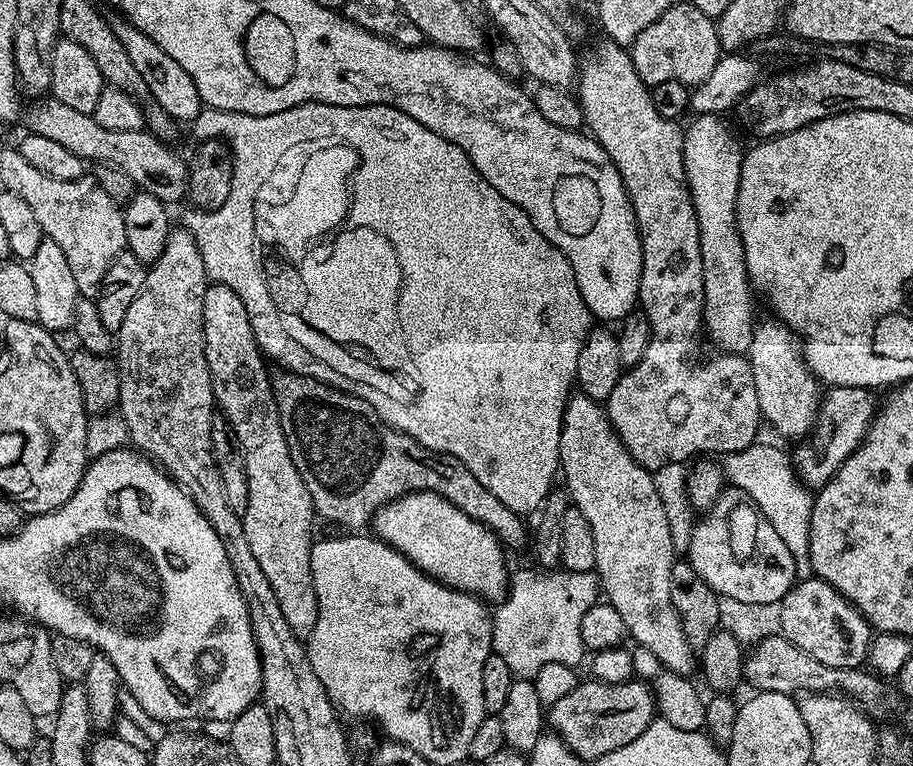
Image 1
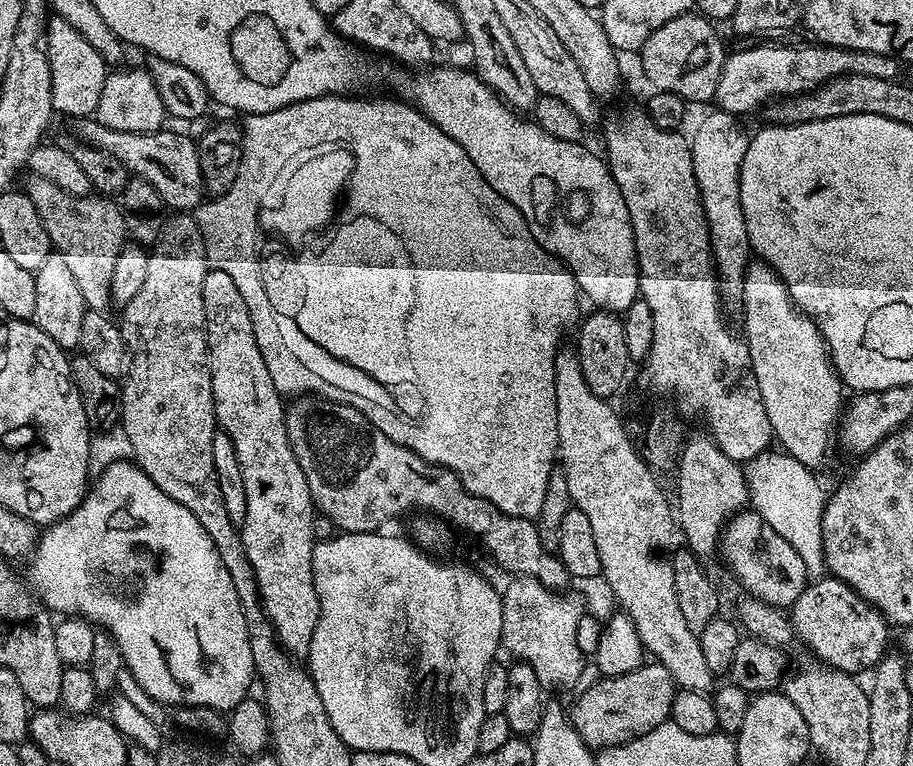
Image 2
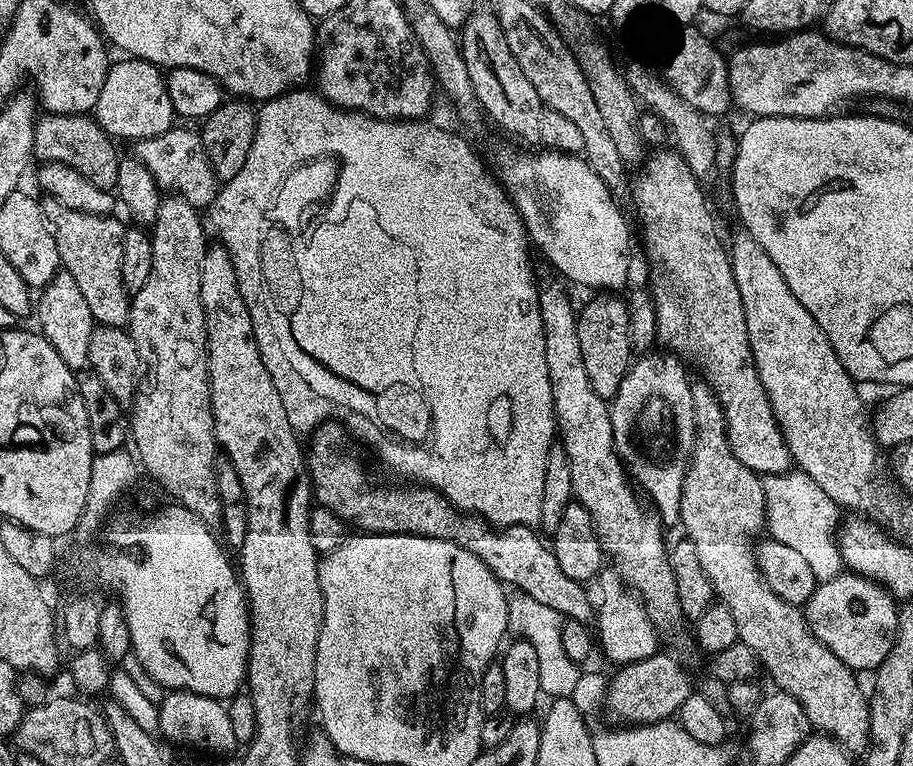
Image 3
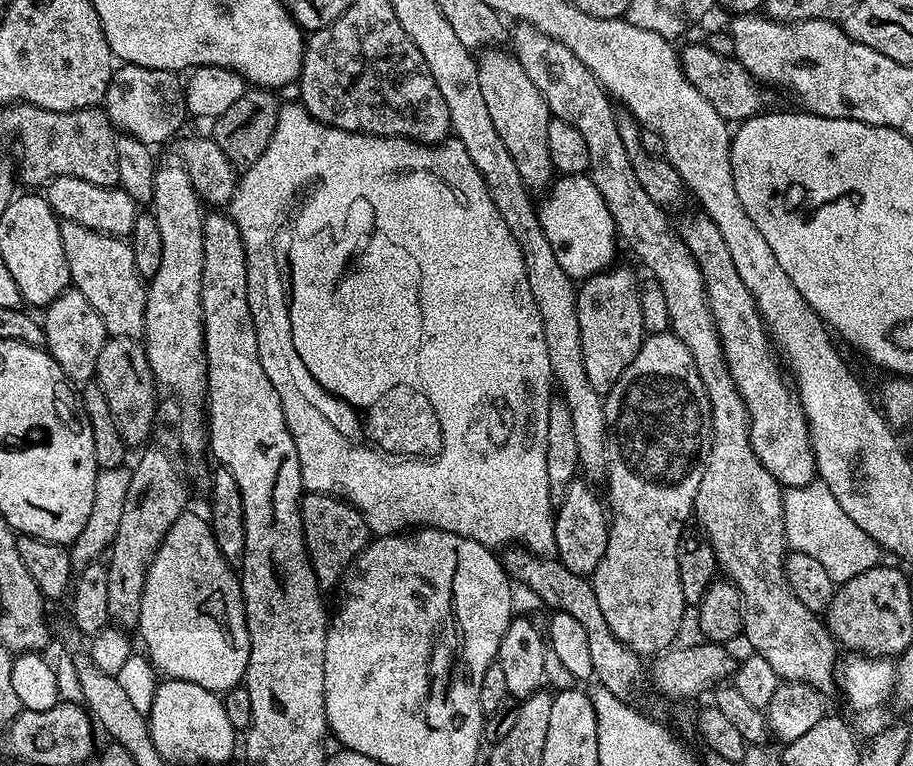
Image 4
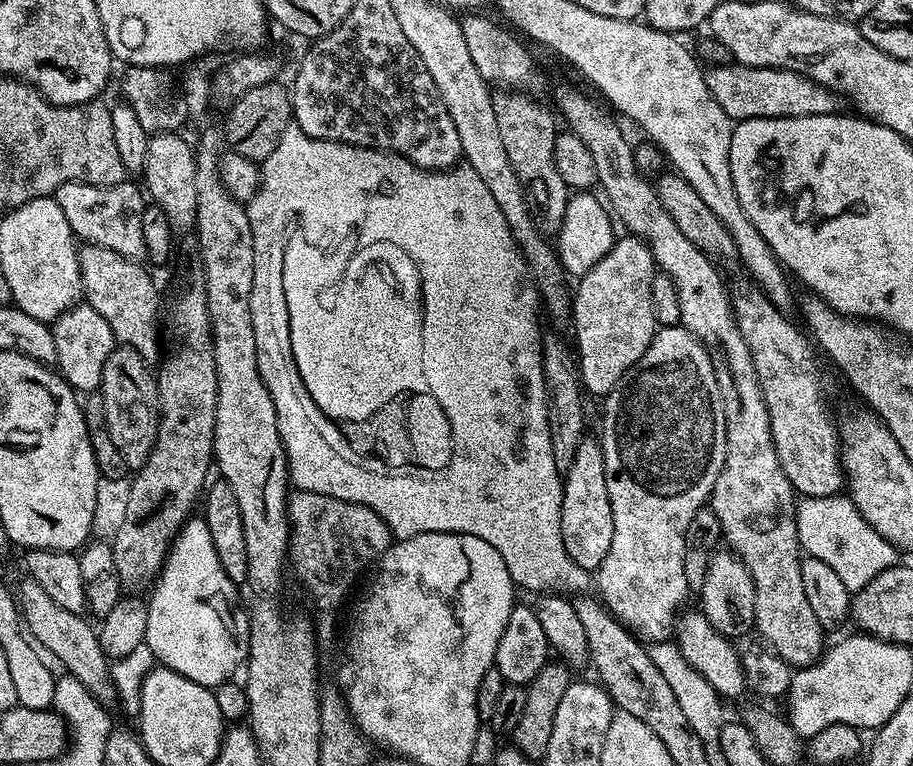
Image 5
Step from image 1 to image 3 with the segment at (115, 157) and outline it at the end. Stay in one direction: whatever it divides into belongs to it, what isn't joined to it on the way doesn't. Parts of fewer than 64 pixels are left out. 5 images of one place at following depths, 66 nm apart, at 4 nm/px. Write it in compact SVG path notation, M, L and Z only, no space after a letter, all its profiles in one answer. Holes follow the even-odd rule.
M173 126L166 134L135 141L134 148L136 159L150 170L150 174L154 174L161 189L175 190L183 200L190 202L197 210L207 210L212 205L222 184L216 179L210 166L204 144L200 141L199 131L191 132L188 128Z

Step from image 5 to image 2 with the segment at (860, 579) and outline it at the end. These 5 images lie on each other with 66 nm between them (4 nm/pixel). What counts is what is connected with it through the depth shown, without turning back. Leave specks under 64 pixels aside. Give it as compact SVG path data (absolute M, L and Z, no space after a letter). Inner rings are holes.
M783 450L758 454L753 460L747 461L743 469L751 507L767 524L774 526L774 530L778 530L778 534L782 534L782 538L794 546L794 550L798 550L798 558L802 558L802 566L806 566L809 581L821 579L826 572L822 546L822 514L826 491L816 481L812 473L815 471Z

